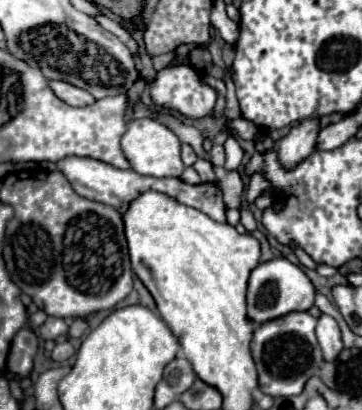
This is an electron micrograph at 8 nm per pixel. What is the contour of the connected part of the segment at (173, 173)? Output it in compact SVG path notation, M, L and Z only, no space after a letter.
M143 117L143 119L133 119L127 127L127 133L121 137L121 149L131 163L131 169L135 169L141 175L151 175L151 177L181 177L183 173L183 161L181 161L181 141L179 137L167 129L163 123Z

